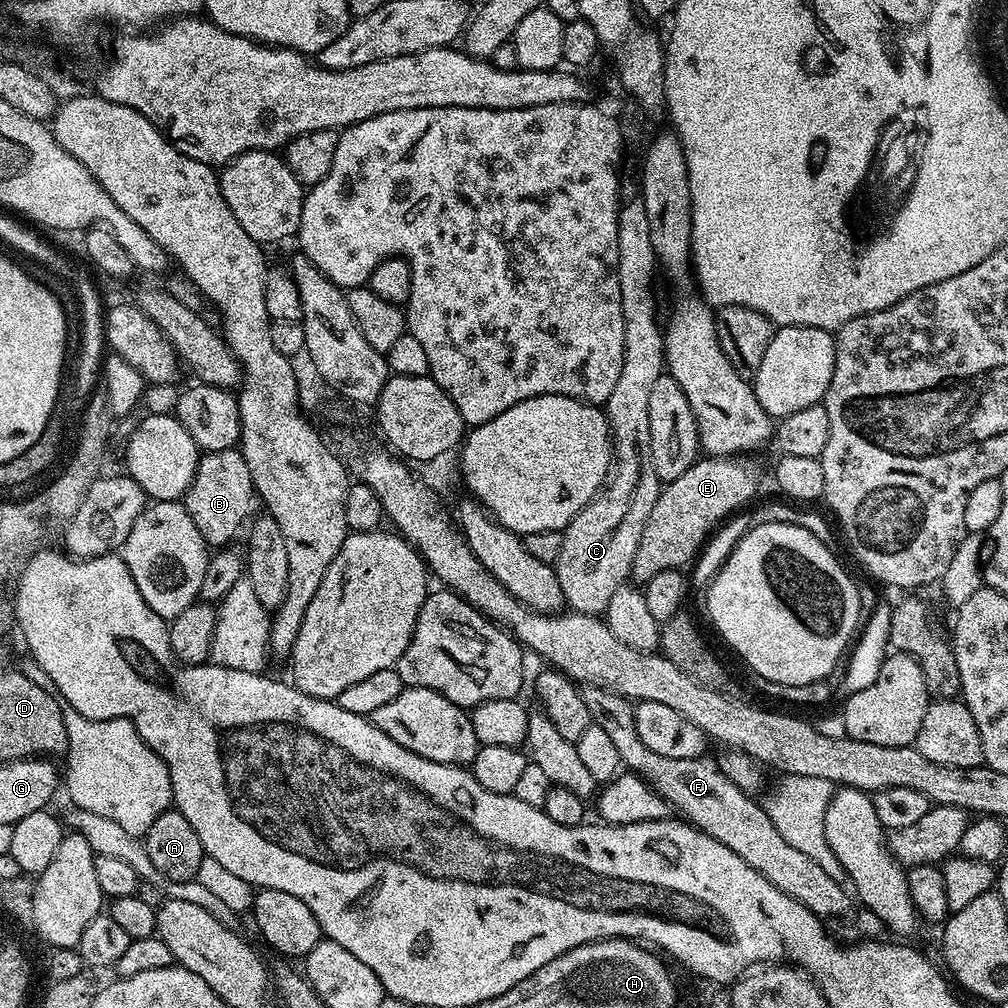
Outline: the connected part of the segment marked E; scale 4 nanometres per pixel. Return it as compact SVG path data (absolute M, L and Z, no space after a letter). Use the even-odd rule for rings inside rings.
M700 458L690 466L690 470L686 470L686 474L667 481L661 487L658 502L654 502L650 518L646 518L640 545L634 554L633 581L647 582L659 572L671 568L680 570L685 567L683 564L691 565L705 547L713 529L729 514L747 505L744 503L756 492L756 472L736 463L740 462L732 458Z

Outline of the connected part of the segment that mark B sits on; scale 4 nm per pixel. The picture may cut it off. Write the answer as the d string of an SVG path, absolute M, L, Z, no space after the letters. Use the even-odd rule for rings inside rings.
M236 448L203 453L196 463L194 478L182 497L184 509L188 511L190 518L194 518L198 534L202 534L209 546L231 545L228 543L235 538L236 531L240 527L241 531L249 519L248 510L252 506L252 500L254 504L250 466L246 466L244 455Z

